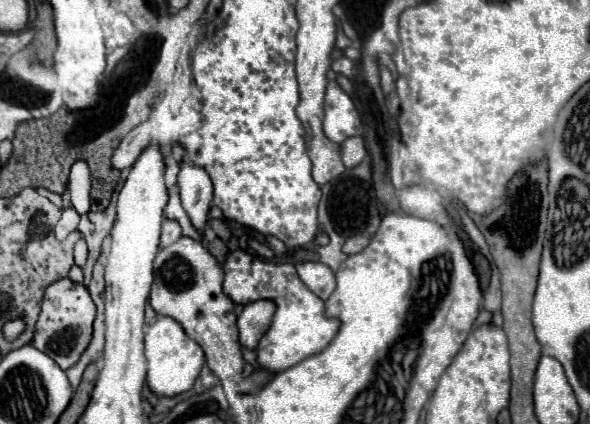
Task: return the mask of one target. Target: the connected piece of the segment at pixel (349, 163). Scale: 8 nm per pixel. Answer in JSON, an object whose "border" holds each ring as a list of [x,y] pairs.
{"border":[[[352,137],[342,143],[342,161],[348,169],[356,167],[364,157],[366,157],[366,145],[362,137]]]}

